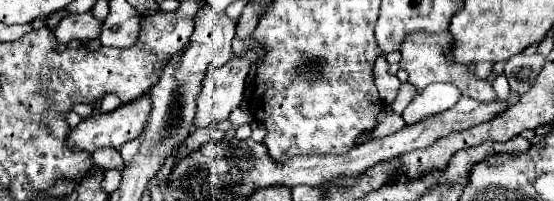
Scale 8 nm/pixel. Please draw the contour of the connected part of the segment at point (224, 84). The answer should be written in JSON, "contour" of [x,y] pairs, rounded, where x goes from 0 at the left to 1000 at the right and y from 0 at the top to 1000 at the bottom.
{"contour":[[[458,219],[440,289],[419,289],[415,318],[375,358],[375,378],[368,398],[368,438],[365,438],[361,478],[357,478],[357,547],[354,547],[354,587],[350,587],[354,637],[383,637],[401,597],[412,597],[415,557],[433,527],[444,368],[448,368],[451,318],[466,308],[466,259],[469,259],[469,239],[466,239],[466,219]]]}

